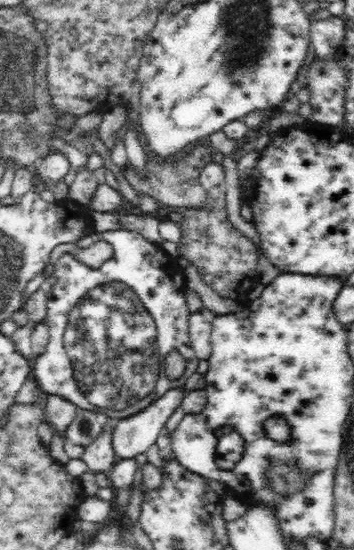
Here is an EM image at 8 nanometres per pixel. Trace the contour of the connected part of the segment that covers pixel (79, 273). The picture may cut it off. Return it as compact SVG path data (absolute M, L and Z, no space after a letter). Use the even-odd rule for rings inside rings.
M108 230L107 232L91 232L89 236L81 238L77 242L77 247L79 249L88 248L95 242L107 241L109 244L113 245L115 254L112 258L109 258L104 264L101 264L99 268L89 268L82 264L75 256L71 254L63 254L55 264L54 276L57 277L57 284L55 286L47 287L47 318L46 324L49 329L49 339L46 344L45 350L37 355L35 359L35 366L32 366L32 374L35 374L37 378L36 383L41 386L41 391L45 393L53 394L55 396L60 396L69 402L76 404L81 409L87 409L93 412L103 412L108 416L115 416L117 419L122 419L128 414L138 413L144 408L147 408L150 404L153 404L155 400L161 398L165 392L169 390L183 388L185 382L192 376L197 374L197 365L199 362L198 356L195 354L193 347L191 346L191 339L189 336L189 325L188 319L190 316L190 311L186 302L184 291L187 289L186 280L183 278L182 270L178 265L178 257L171 256L167 254L162 248L161 244L154 244L146 240L138 232L133 232L131 230ZM177 350L181 356L186 360L186 369L184 370L183 376L177 378L177 380L169 380L166 377L165 372L162 370L162 358L167 356L169 352Z

